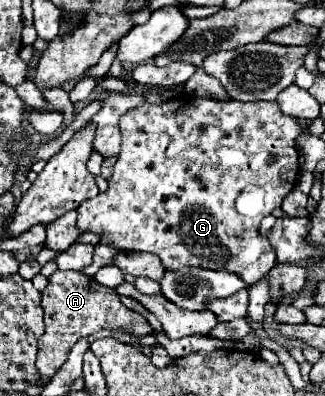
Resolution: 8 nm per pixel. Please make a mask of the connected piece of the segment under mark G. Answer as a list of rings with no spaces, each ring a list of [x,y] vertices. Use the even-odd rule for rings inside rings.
[[[179,97],[173,101],[167,101],[163,105],[139,105],[131,111],[127,111],[121,119],[121,155],[113,167],[113,177],[109,179],[109,189],[89,201],[83,201],[77,209],[79,219],[77,227],[81,231],[93,231],[101,237],[101,243],[113,245],[119,251],[147,251],[161,259],[163,267],[167,269],[179,269],[185,265],[191,267],[205,267],[205,269],[223,269],[239,275],[247,287],[253,287],[257,281],[261,281],[267,271],[275,265],[275,251],[269,245],[267,237],[259,233],[259,223],[265,215],[269,215],[273,209],[281,207],[281,201],[287,193],[293,191],[299,175],[299,153],[295,151],[295,139],[299,137],[301,125],[295,117],[283,115],[277,101],[255,101],[255,103],[243,103],[243,101],[217,101],[217,99],[205,99],[205,97]]]

